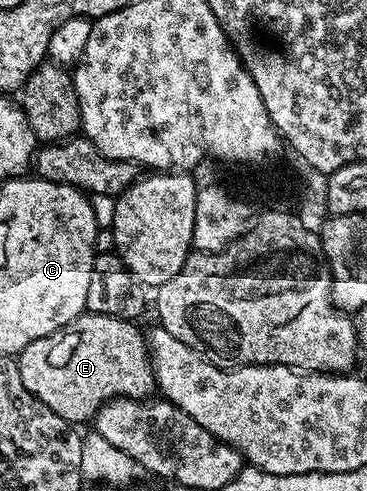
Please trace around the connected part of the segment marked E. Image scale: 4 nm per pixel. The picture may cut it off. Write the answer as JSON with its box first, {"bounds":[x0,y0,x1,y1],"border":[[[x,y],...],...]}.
{"bounds":[18,311,156,423],"border":[[[85,311],[66,327],[42,339],[34,339],[34,343],[30,343],[30,347],[26,347],[18,355],[20,374],[22,383],[26,383],[26,391],[30,391],[30,395],[46,403],[50,411],[62,415],[62,419],[69,423],[91,422],[97,411],[113,397],[151,398],[156,389],[156,376],[152,373],[148,342],[138,326],[139,324],[124,321],[121,317]]]}

